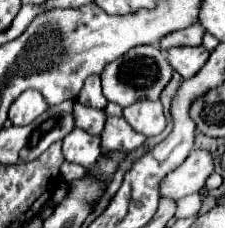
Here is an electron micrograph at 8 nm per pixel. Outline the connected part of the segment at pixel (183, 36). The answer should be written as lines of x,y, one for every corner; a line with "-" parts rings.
195,24
195,26
187,26
175,34
167,34
167,38
163,38
163,42
159,42
159,48
163,52
167,52
169,48
175,46
201,46
203,40
203,26

